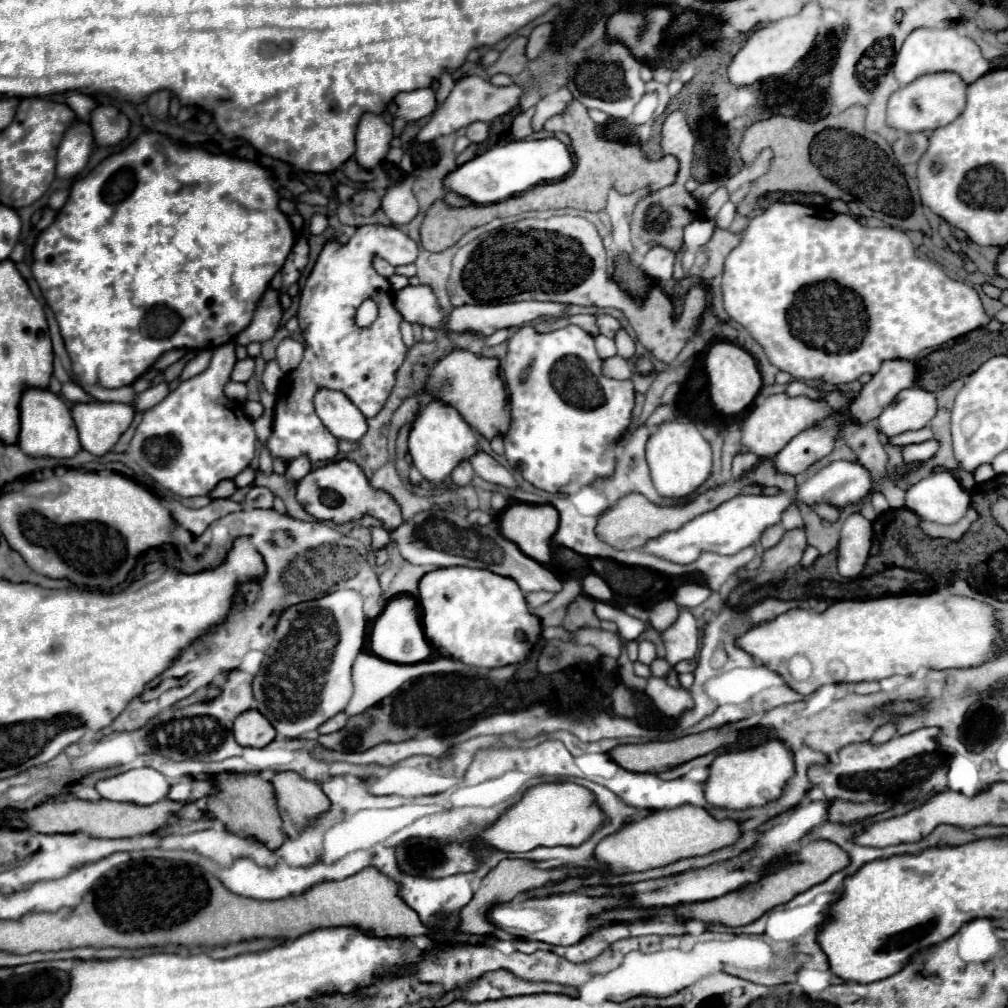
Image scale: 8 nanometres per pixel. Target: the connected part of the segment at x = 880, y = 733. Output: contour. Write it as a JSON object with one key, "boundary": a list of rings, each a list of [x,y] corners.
{"boundary":[[[886,721],[884,725],[880,725],[876,731],[874,731],[874,735],[872,735],[872,743],[886,743],[886,741],[890,741],[892,737],[896,735],[896,723],[894,721]]]}

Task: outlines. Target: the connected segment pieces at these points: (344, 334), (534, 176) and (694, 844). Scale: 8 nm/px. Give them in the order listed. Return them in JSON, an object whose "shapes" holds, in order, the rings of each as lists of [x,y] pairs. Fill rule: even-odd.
{"shapes":[[[[364,225],[356,229],[348,243],[340,243],[338,239],[324,243],[300,293],[298,321],[308,345],[304,361],[300,361],[280,385],[274,427],[268,439],[272,457],[292,461],[298,455],[308,455],[312,463],[336,457],[336,437],[322,425],[318,415],[314,415],[312,397],[320,387],[342,391],[366,417],[374,417],[384,407],[396,381],[396,369],[406,357],[406,347],[400,337],[402,317],[392,305],[392,285],[374,271],[374,255],[392,265],[406,265],[416,261],[418,247],[394,225]],[[364,299],[378,303],[378,317],[370,327],[360,329],[354,323],[354,315]]],[[[554,137],[526,139],[526,141],[510,141],[506,145],[496,145],[484,151],[482,155],[450,171],[442,179],[442,185],[446,191],[452,191],[458,197],[482,205],[482,203],[498,203],[518,193],[524,193],[534,185],[562,179],[570,169],[572,169],[572,155],[566,149],[566,145],[562,145],[558,139]]],[[[682,805],[676,809],[654,811],[648,817],[626,823],[622,831],[598,843],[596,859],[610,865],[612,873],[616,875],[626,871],[648,871],[676,863],[680,859],[700,857],[724,847],[732,847],[740,837],[742,837],[740,821],[714,819],[706,809],[694,805]]]]}

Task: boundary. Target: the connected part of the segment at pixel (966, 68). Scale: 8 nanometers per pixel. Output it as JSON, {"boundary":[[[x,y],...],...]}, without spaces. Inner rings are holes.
{"boundary":[[[952,27],[914,29],[906,37],[900,53],[896,55],[892,71],[894,71],[900,85],[908,85],[916,77],[920,77],[924,73],[936,73],[936,71],[954,71],[954,73],[960,73],[960,77],[966,83],[974,83],[978,77],[982,77],[984,73],[990,71],[990,61],[984,59],[984,55],[980,53],[980,47],[972,39],[958,35]]]}

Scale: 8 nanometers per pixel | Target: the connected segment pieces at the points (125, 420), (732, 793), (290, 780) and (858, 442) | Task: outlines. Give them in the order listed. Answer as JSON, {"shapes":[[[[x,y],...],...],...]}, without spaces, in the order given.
{"shapes":[[[[74,403],[72,419],[76,423],[82,449],[92,455],[108,453],[118,437],[132,423],[134,409],[126,403]]],[[[770,739],[750,749],[726,751],[716,755],[710,765],[710,775],[704,783],[706,799],[716,807],[726,809],[746,809],[754,805],[766,805],[782,795],[784,783],[794,775],[792,753],[784,747],[780,739]]],[[[280,771],[270,779],[274,787],[276,805],[284,821],[286,833],[294,835],[298,829],[312,823],[312,819],[326,811],[330,801],[316,781],[308,781],[294,771]]],[[[846,423],[840,431],[840,437],[852,447],[852,451],[858,455],[860,465],[866,469],[872,469],[876,477],[884,477],[888,469],[888,455],[878,441],[878,429],[874,425],[854,425]]]]}

